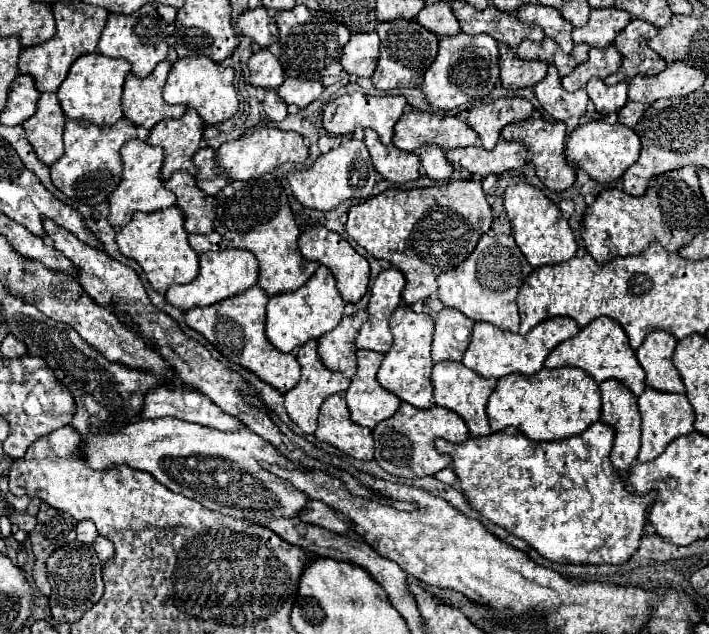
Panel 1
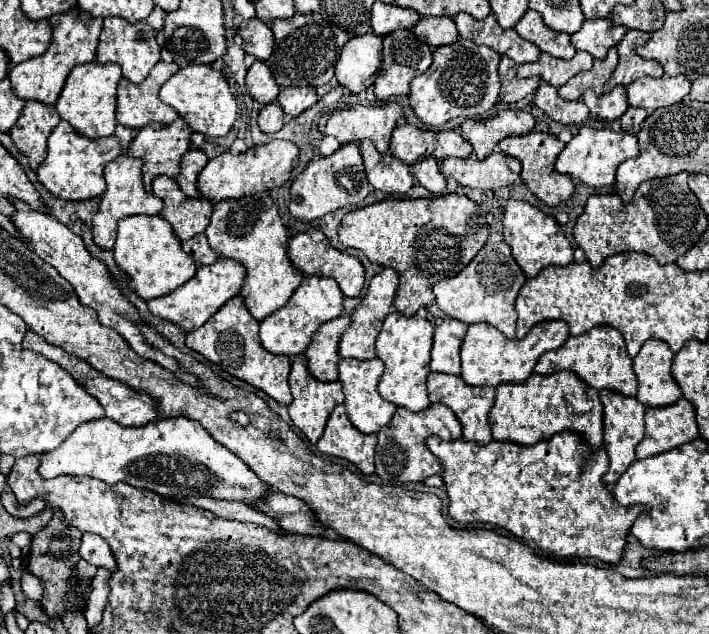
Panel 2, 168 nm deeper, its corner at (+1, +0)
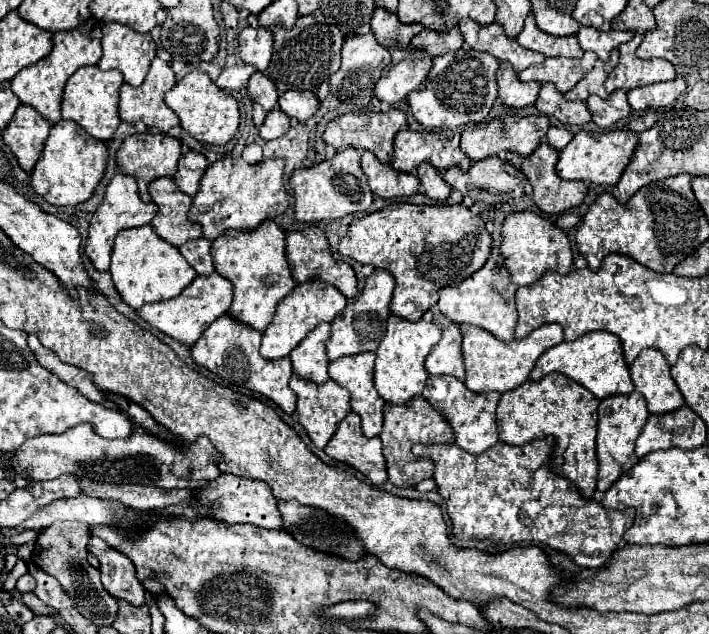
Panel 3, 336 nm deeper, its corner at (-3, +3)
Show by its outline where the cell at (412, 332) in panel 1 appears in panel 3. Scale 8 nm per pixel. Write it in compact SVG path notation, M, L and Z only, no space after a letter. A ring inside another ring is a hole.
M396 315L388 317L388 329L380 347L376 349L378 359L374 367L374 385L384 401L404 405L410 403L416 395L422 395L422 389L428 379L424 361L438 341L440 341L440 329L434 323L428 323L424 319L406 321Z

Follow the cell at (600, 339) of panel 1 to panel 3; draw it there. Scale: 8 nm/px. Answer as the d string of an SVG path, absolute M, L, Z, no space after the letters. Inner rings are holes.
M596 331L596 333L586 333L578 337L576 341L564 341L552 349L548 349L538 361L534 371L530 373L532 381L542 379L544 375L558 371L586 387L590 393L594 393L598 399L604 399L606 395L620 395L620 393L630 393L634 391L634 383L630 377L628 363L622 353L622 343L616 335L608 331Z

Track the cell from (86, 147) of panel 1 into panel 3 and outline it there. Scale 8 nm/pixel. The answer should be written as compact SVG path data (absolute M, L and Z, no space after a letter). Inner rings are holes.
M62 119L50 129L42 155L32 169L32 187L52 205L78 205L92 197L94 189L102 181L108 163L108 145L92 139L76 123Z

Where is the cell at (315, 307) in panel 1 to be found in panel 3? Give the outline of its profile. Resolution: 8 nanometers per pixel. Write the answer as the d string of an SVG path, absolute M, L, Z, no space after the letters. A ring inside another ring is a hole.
M314 279L296 285L294 291L288 297L284 297L282 303L278 303L272 323L262 333L260 355L266 359L288 357L292 349L308 335L308 331L312 331L322 321L332 321L340 311L344 311L344 307L346 307L346 297L340 291L336 291L336 287L332 287L330 283Z

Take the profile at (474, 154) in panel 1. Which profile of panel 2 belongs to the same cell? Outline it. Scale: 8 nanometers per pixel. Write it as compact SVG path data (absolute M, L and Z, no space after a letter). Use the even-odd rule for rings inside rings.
M500 150L492 152L488 158L448 158L442 162L440 172L446 178L454 178L460 186L478 188L478 190L498 190L512 186L520 178L520 162L500 154Z

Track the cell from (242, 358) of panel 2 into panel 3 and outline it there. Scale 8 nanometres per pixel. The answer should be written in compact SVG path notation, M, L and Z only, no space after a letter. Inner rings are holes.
M224 313L192 345L190 353L192 353L196 363L200 363L200 365L208 367L210 371L218 373L228 383L238 385L238 387L246 387L246 389L252 389L252 391L258 391L264 397L272 399L282 411L294 413L294 409L296 409L296 395L288 387L288 379L292 377L290 359L288 357L274 359L274 361L272 359L264 359L258 353L260 341L262 341L262 333L260 331L248 327L246 323L236 323L236 319L232 319L232 315Z

